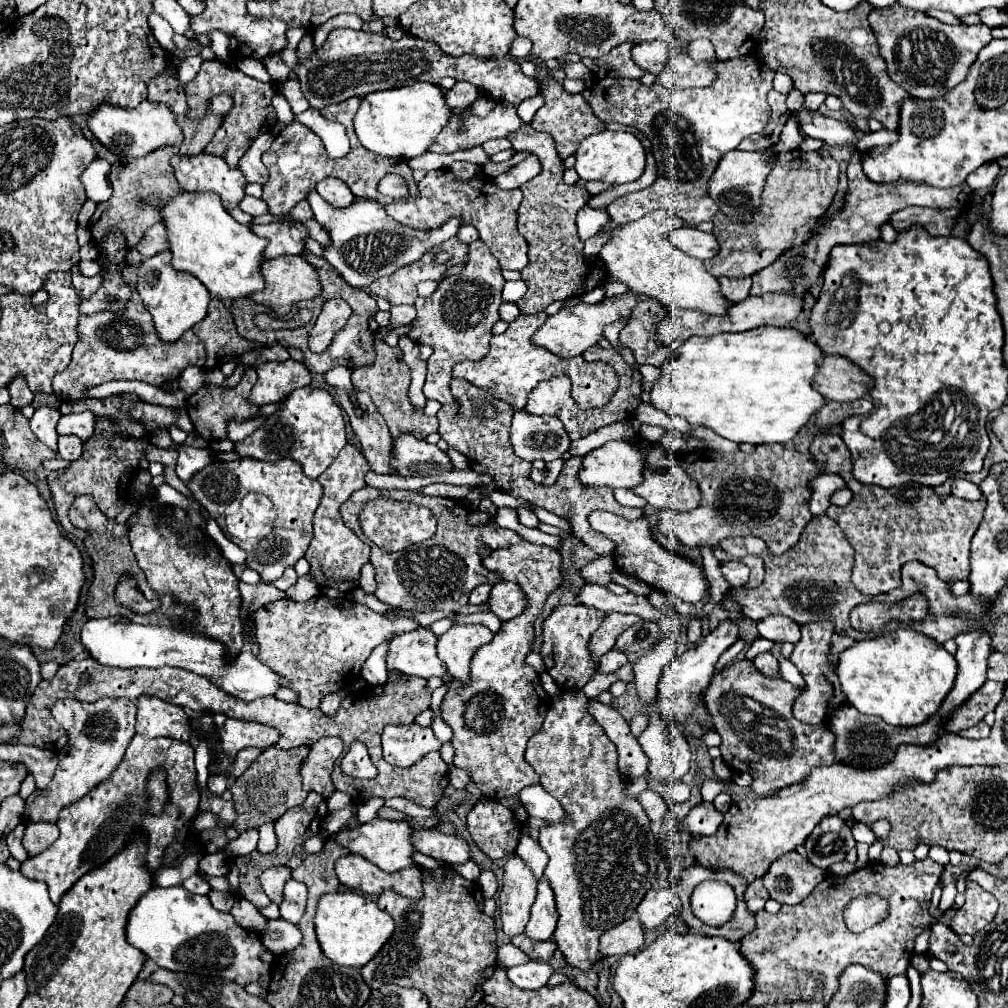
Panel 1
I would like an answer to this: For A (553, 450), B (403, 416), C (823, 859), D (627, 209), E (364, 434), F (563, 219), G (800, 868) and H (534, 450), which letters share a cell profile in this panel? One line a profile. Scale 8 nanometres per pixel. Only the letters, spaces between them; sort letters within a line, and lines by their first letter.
A H
B
C
D
E
F
G

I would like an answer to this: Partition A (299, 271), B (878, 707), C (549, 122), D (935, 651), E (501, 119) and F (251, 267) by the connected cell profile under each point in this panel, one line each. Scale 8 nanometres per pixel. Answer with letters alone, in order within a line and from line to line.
A
B D
C
E
F

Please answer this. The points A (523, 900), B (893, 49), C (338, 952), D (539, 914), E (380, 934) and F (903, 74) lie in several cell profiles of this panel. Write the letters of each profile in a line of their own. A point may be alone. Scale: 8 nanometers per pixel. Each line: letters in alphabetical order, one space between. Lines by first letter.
A
B F
C E
D

